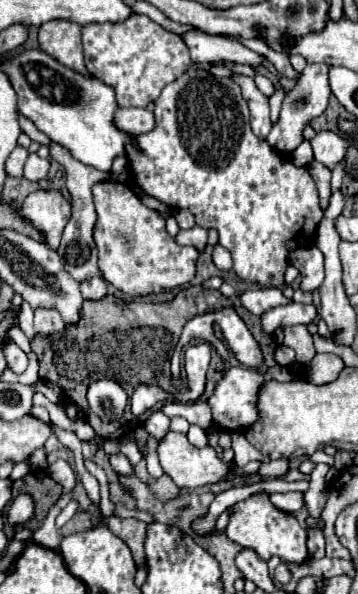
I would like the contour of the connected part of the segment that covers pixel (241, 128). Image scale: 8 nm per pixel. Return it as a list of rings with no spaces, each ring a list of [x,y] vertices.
[[[190,65],[186,73],[168,83],[156,99],[154,117],[156,129],[144,135],[132,135],[124,147],[138,187],[174,209],[190,209],[196,217],[196,225],[218,229],[220,245],[230,251],[234,261],[232,269],[240,279],[258,281],[262,287],[282,287],[288,253],[312,243],[322,219],[318,189],[308,169],[296,167],[290,159],[274,153],[266,141],[260,141],[250,129],[248,103],[240,87],[230,77],[206,73],[204,67]]]

